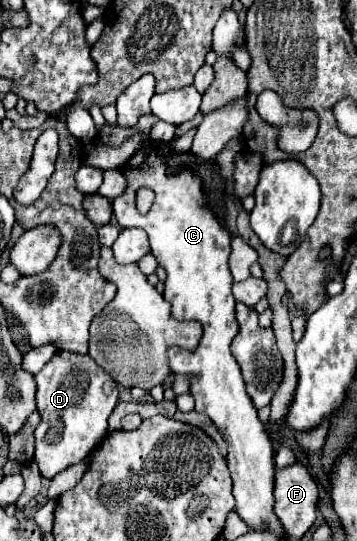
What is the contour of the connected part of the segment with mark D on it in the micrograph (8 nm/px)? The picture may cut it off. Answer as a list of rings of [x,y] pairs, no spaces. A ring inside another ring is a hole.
[[[60,350],[36,376],[36,402],[40,424],[34,432],[34,460],[44,478],[54,478],[72,464],[82,462],[108,434],[108,418],[118,404],[118,386],[88,356]]]

